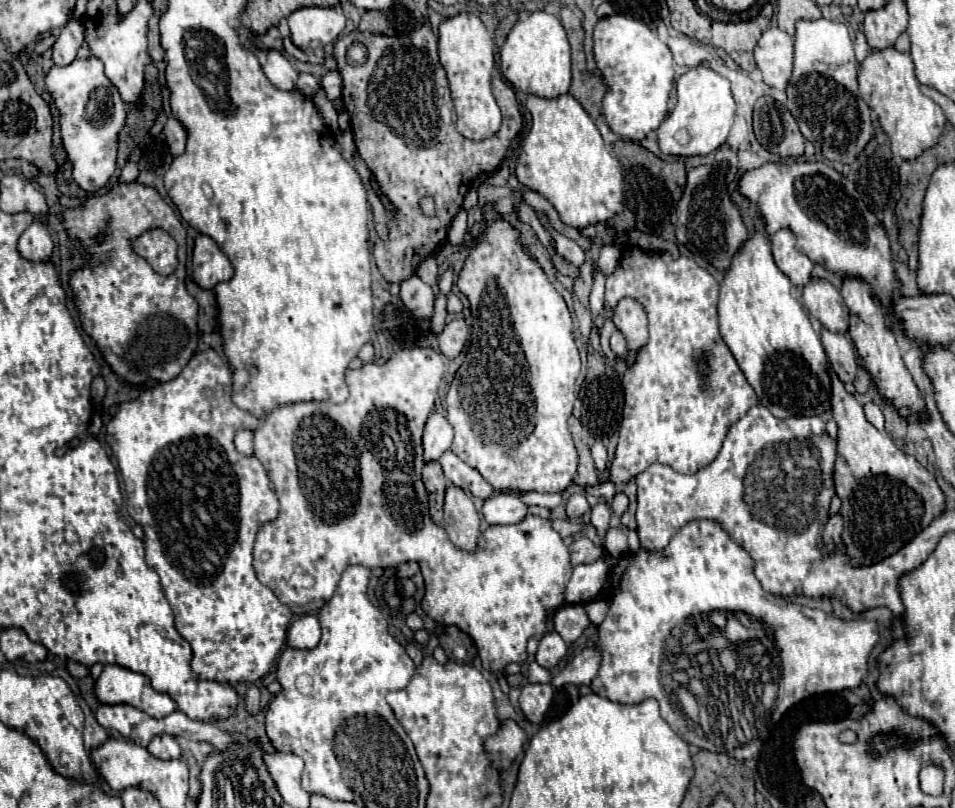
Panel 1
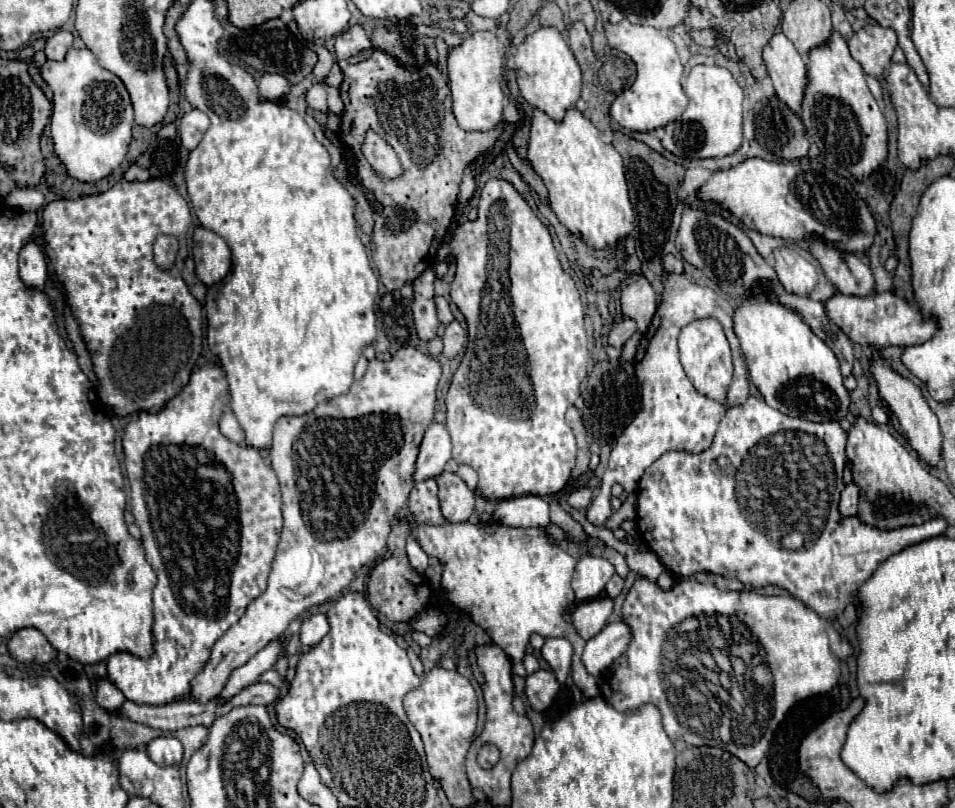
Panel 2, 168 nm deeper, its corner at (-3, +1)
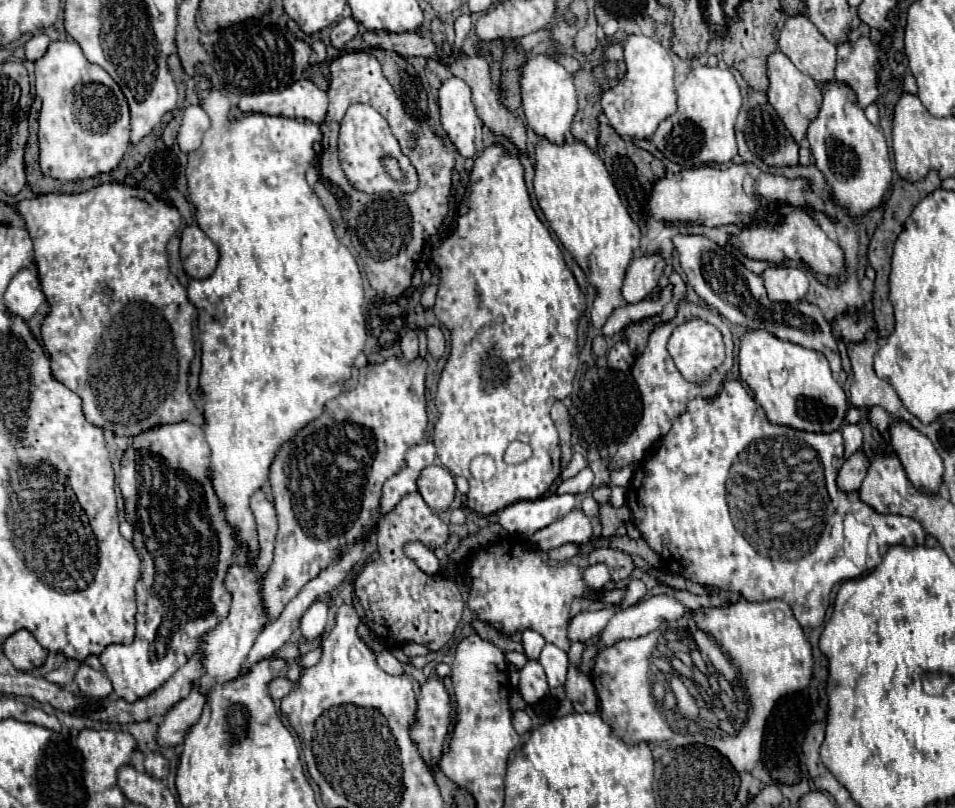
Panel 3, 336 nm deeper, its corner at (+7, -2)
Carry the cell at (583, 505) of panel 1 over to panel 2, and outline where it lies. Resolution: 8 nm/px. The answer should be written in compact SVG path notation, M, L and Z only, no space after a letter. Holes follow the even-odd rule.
M581 487L581 489L575 489L573 493L569 493L569 505L577 507L577 509L585 509L589 507L591 503L591 497L593 497L593 491L589 487Z

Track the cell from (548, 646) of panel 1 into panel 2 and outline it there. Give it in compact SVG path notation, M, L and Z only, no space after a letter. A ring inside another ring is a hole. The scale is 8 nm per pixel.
M563 637L545 639L541 655L551 665L551 669L555 671L557 681L565 683L565 679L569 675L569 669L571 669L571 655L573 655L571 643L567 639L563 639Z

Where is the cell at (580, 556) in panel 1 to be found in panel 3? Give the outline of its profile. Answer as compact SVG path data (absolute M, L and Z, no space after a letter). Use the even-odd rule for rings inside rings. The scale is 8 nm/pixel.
M599 548L599 550L591 552L589 554L589 564L595 564L595 562L607 564L609 570L611 570L611 578L615 582L629 578L629 574L635 570L633 558L627 552L613 550L613 548Z

